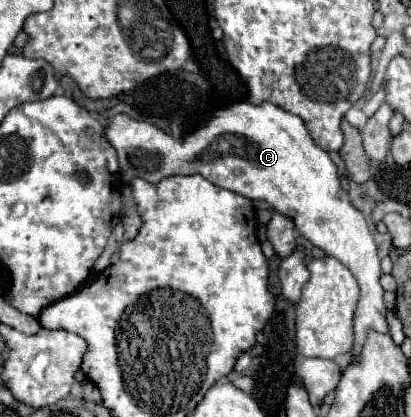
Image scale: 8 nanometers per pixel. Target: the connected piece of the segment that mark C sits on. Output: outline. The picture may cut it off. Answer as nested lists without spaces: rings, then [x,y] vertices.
[[[247,101],[217,109],[195,133],[175,141],[171,135],[153,127],[147,121],[135,121],[127,115],[117,115],[105,129],[109,143],[117,149],[123,181],[133,177],[159,181],[167,175],[199,173],[217,187],[235,191],[253,201],[267,201],[277,213],[295,223],[299,235],[323,249],[329,257],[341,261],[359,285],[359,303],[355,311],[355,345],[351,361],[359,357],[367,331],[389,333],[383,305],[383,287],[379,285],[381,267],[377,255],[375,219],[365,219],[349,201],[349,195],[339,185],[337,165],[329,153],[317,147],[305,129],[301,117],[283,111],[273,103],[251,105]]]

